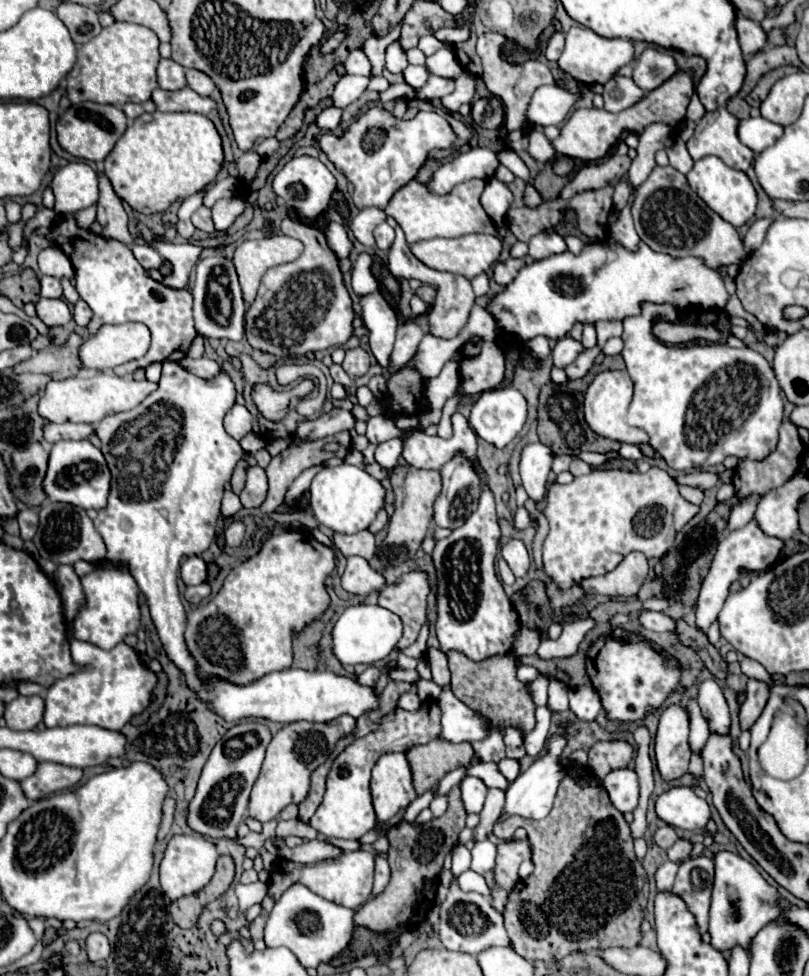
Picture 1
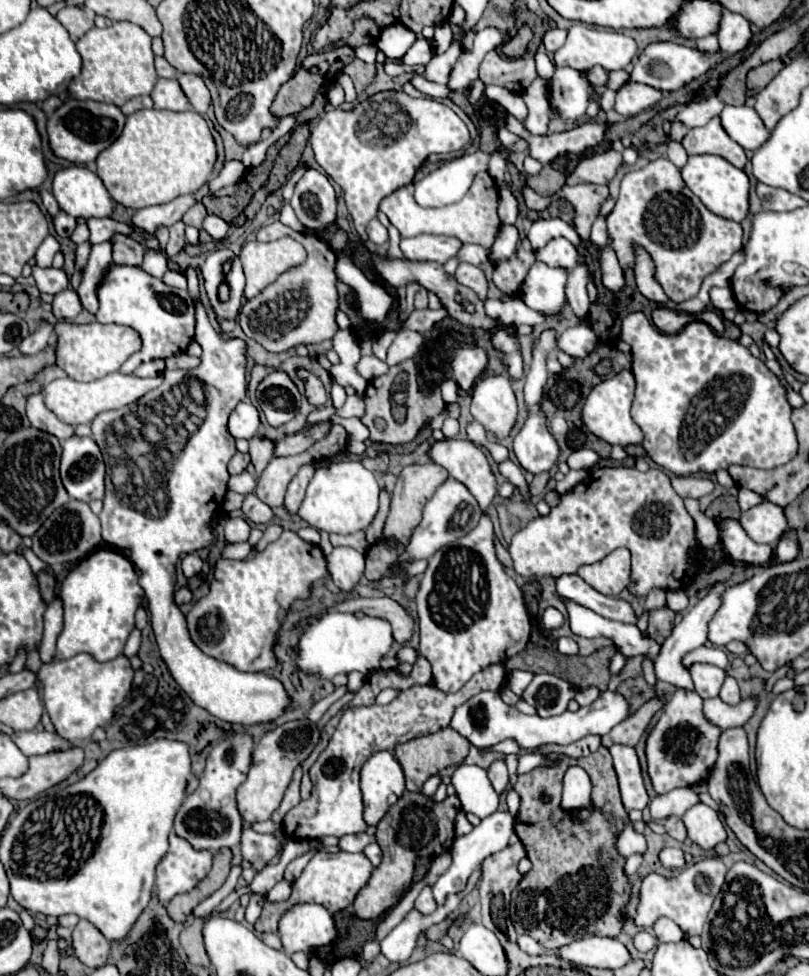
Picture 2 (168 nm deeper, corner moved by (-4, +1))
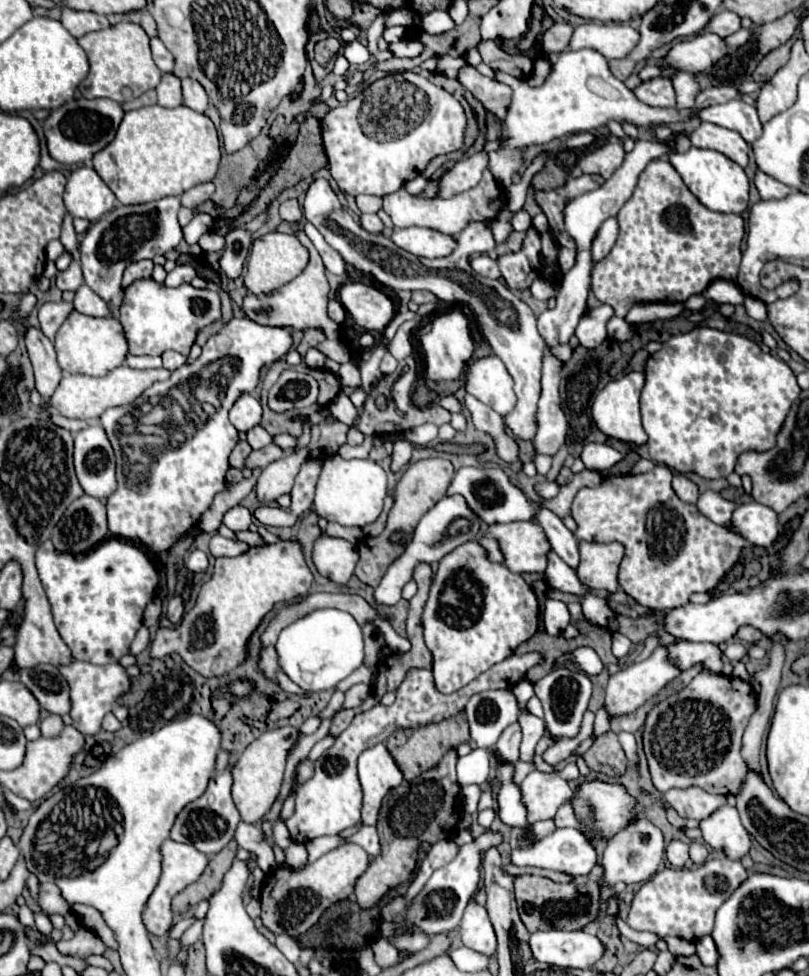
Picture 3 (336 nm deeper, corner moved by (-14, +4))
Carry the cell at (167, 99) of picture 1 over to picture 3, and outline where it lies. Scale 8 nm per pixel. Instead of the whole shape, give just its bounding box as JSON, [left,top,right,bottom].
[156,74,182,106]

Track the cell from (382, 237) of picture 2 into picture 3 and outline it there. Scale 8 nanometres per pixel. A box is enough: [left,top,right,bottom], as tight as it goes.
[360,214,384,234]

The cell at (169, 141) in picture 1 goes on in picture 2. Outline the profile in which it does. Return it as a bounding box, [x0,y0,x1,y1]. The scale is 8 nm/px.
[96,109,218,209]

